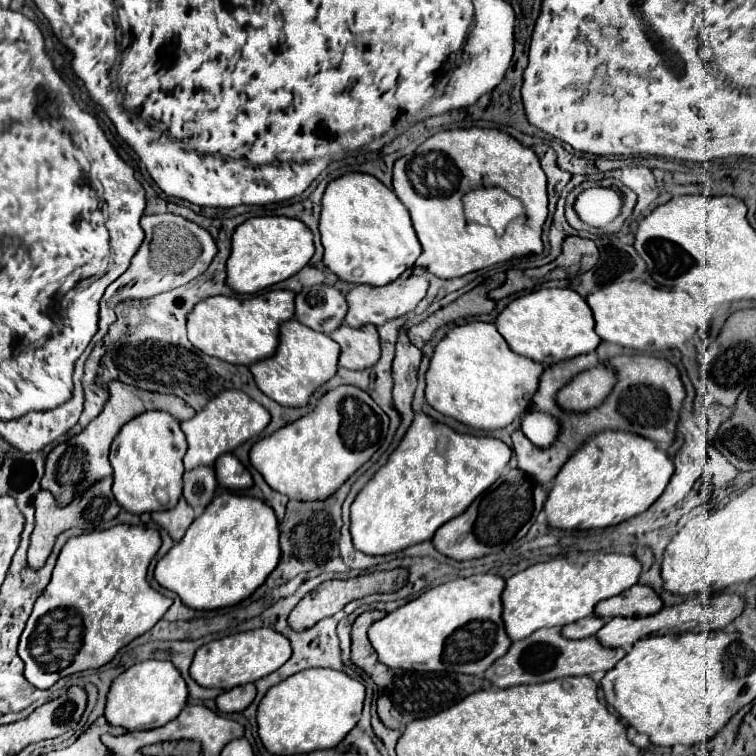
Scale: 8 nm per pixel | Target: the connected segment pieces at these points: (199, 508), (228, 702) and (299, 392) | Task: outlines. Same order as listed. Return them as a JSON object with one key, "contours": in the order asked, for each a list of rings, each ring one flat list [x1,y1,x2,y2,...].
{"contours":[[[200,467,184,473,184,499,192,505,196,515,200,515,216,493,218,481,212,467]],[[238,685,236,689,224,691,218,699,216,705,224,713,242,713,256,697,256,687,254,685]],[[290,319,284,325,280,325,280,345,276,353,268,359,252,363,250,373,254,375,258,389,276,403,286,407,302,407,308,403,312,391,324,385,336,373,334,363,338,369,338,355,340,345,336,345,336,341,332,341,324,333,302,325,296,319]]]}

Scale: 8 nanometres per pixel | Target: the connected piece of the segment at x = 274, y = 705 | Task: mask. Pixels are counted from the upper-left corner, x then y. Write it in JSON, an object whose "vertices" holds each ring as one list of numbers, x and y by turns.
{"vertices":[[308,669,274,685,258,705,258,735,272,755,306,755,318,749,332,749,358,723,364,703,364,685,342,671]]}

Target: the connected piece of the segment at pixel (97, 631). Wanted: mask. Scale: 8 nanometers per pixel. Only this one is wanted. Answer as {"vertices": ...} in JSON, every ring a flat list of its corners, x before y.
{"vertices":[[116,525,106,531,96,531,66,541,58,555,52,581,36,599,26,629,20,637,18,655,26,665,24,677,28,679,28,683,38,689,50,689,62,677,102,667,110,659,114,659,114,655,122,647,150,631,162,619,162,615,170,609,172,599,152,589,146,581,148,565,158,553,160,545,162,539,156,529,136,525]]}

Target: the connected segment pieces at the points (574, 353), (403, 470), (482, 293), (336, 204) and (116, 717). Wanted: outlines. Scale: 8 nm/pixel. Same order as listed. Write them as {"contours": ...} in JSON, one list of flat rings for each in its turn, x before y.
{"contours":[[[538,289,522,295,510,301,496,317,496,327,514,353,544,365,592,353,600,345,600,337,594,333,592,311,586,299,572,289]],[[416,413,406,435,352,503,350,533,356,549,388,555,432,539,436,529,464,513,510,461,512,449,494,437,458,433,426,413]],[[478,285,476,289,472,289,466,295,458,297,448,307,442,307,440,311,432,313,430,317,426,317,422,323,410,327,408,329,408,339,412,341,412,345,422,349,424,343,432,337,432,333,438,327,442,327,442,325,446,325,446,323,450,323,454,319,460,319,460,317,472,317,472,315,490,313,492,309,494,309,494,301,488,297,486,285]],[[346,173,326,187,320,237,324,245,324,265,342,281,358,285,388,285,410,269,422,253,408,209,392,189,366,173]],[[142,661,114,679,108,693,104,717,110,725,120,725,128,731,162,727,180,715,180,711,186,707,188,695,188,685,172,661]]]}

